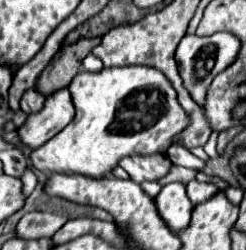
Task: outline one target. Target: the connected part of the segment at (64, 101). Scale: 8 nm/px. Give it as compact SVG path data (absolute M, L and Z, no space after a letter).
M61 88L53 92L47 100L41 112L27 116L25 124L17 130L19 140L27 148L39 148L49 138L53 138L57 132L61 132L73 118L75 108L71 104L71 94L67 88Z

